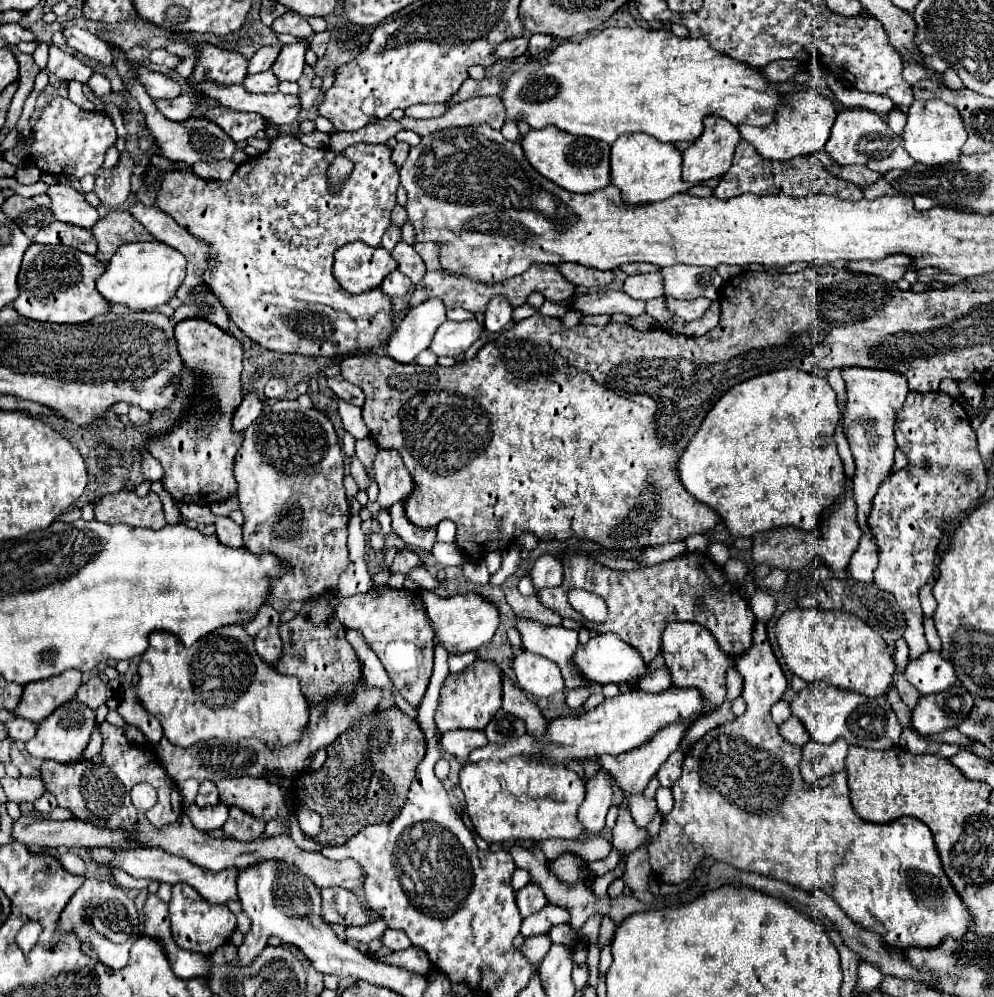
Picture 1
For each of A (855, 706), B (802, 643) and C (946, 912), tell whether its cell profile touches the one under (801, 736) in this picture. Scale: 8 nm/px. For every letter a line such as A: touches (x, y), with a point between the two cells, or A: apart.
A: touches (803, 725)
B: apart
C: touches (785, 739)

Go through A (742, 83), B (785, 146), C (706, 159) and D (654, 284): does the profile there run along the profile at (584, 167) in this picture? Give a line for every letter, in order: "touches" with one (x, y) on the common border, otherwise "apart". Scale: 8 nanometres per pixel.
A: touches (572, 134)
B: apart
C: apart
D: apart

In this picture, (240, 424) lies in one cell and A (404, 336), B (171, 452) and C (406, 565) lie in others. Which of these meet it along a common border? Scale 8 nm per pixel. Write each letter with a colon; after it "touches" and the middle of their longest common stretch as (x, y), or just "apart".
A: apart
B: touches (232, 417)
C: apart

